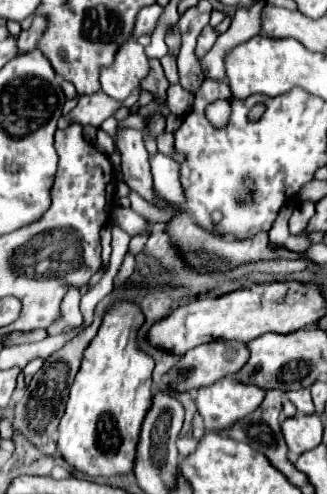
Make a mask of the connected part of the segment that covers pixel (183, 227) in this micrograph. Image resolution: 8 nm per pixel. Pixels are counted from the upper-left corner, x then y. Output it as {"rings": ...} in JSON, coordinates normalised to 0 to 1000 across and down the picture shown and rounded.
{"rings":[[[544,433],[526,449],[520,449],[520,462],[514,462],[520,478],[526,478],[526,494],[550,498],[563,506],[563,522],[593,534],[599,543],[667,543],[667,547],[697,547],[703,538],[728,538],[728,534],[746,534],[746,530],[777,530],[777,526],[807,526],[807,522],[924,522],[924,514],[905,514],[905,510],[887,510],[887,506],[869,506],[869,502],[850,502],[850,506],[832,506],[820,502],[820,474],[801,470],[777,482],[758,482],[758,486],[716,486],[703,490],[697,482],[667,482],[667,478],[648,478],[636,474],[624,462],[612,462],[575,433]]]}

